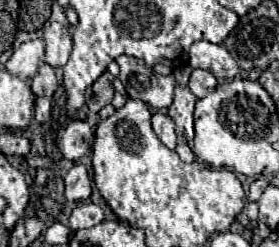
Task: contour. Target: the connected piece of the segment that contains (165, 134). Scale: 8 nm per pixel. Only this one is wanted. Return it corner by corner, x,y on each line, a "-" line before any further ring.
155,112
153,118
151,118
151,124
153,124
153,130
155,130
157,138
159,138
167,148
173,150
175,144
177,144
173,120
171,120
167,114
163,114
163,112

